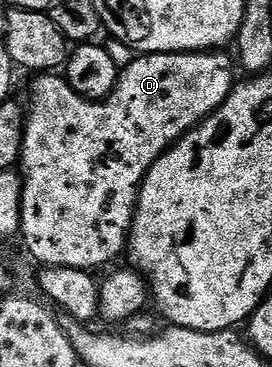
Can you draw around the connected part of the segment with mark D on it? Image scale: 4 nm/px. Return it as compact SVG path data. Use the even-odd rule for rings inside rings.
M206 51L204 53L147 53L144 55L137 55L131 64L120 70L117 86L111 91L109 97L105 97L102 101L89 101L83 95L79 95L71 88L69 82L65 80L64 76L61 75L37 75L32 78L33 80L33 90L29 93L29 103L27 102L27 116L25 118L24 126L24 137L22 139L21 155L19 162L19 172L24 180L25 186L23 187L23 199L21 200L21 227L19 230L20 236L23 238L25 236L25 245L29 248L29 253L38 261L38 266L41 267L51 267L51 268L79 268L85 269L88 271L96 271L95 269L101 269L104 265L112 266L117 256L121 252L126 252L127 246L129 244L129 239L131 236L131 230L133 227L133 216L137 210L137 192L141 190L141 185L145 182L145 176L147 171L153 164L158 161L165 152L167 152L172 145L174 145L180 137L185 136L186 133L189 133L192 129L195 128L200 121L205 121L216 109L223 104L226 99L229 98L229 93L233 90L235 84L235 78L233 78L233 65L235 69L235 61L232 56L228 57L228 52L225 51Z

